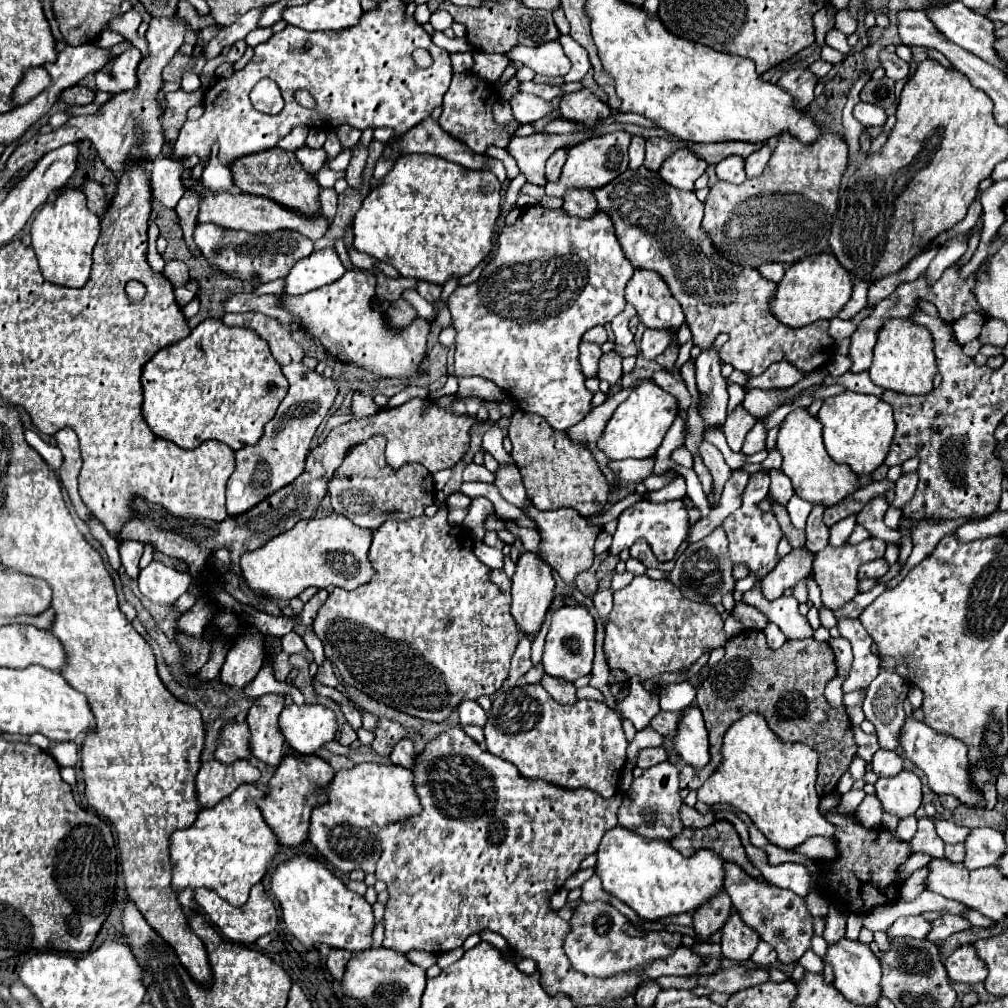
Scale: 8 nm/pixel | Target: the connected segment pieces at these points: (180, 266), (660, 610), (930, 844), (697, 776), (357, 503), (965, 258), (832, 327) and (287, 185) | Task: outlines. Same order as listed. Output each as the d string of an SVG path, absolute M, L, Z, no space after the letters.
M173 259L173 261L167 261L167 263L165 263L163 275L165 275L165 277L167 277L175 287L185 285L185 283L187 283L187 279L189 279L187 265L185 265L183 261L177 261L177 259Z
M639 575L625 589L615 591L613 611L605 627L605 657L609 667L639 675L641 681L665 671L683 671L705 651L725 643L723 619L709 603L695 603L681 595L667 579Z
M921 817L919 819L919 829L915 833L915 837L909 841L909 849L913 853L921 851L921 853L929 853L933 857L943 857L943 841L935 831L935 825L929 817Z
M741 631L725 643L725 657L711 669L711 675L697 691L697 705L703 713L709 731L711 761L705 767L685 765L679 773L681 797L697 789L721 759L721 739L725 731L743 715L759 713L767 719L769 727L783 741L799 741L813 747L819 756L817 769L817 793L829 795L841 775L849 769L849 763L857 755L851 723L845 709L833 709L825 697L825 683L835 675L835 661L829 643L819 643L813 637L801 641L785 641L781 649L767 647L763 631Z
M377 437L361 443L355 451L351 451L351 455L347 455L329 483L329 497L333 509L351 519L355 525L377 529L389 519L403 521L421 517L423 509L435 503L435 483L431 473L419 463L409 463L399 471L391 469L385 461L385 443Z
M982 228L977 229L973 236L968 239L968 248L965 252L965 254L962 256L962 258L957 262L958 265L964 265L966 264L974 255L975 251L978 248L978 244L980 242L981 238L981 233L982 233Z
M835 317L835 319L829 321L829 335L831 335L835 341L847 339L853 331L855 331L855 325L851 325L849 321L843 321L843 319L839 319L839 317Z
M273 147L271 151L261 151L259 155L249 155L247 159L239 159L233 171L233 181L243 193L253 193L253 195L263 195L269 197L285 207L291 207L303 215L313 215L319 213L319 183L313 175L309 175L301 163L297 161L295 153L283 151L279 147Z

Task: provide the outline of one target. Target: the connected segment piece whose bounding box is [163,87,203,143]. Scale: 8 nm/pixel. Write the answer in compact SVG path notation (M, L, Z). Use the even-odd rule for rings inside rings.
M199 87L193 93L185 93L185 91L175 91L175 93L167 93L165 95L165 113L163 113L163 129L165 129L165 139L169 139L171 143L175 143L177 133L181 129L181 125L185 123L185 115L187 109L201 103L203 101L203 87Z

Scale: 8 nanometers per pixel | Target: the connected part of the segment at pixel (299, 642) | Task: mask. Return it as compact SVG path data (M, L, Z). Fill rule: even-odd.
M287 633L285 637L281 637L281 643L283 643L283 651L285 651L287 655L303 653L303 657L305 657L305 659L313 661L313 655L311 655L311 651L307 649L305 641L301 639L301 635L297 635L297 633Z

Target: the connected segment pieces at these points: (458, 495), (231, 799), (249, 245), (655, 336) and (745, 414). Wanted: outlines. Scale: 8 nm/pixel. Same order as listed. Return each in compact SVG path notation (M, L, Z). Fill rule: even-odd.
M460 491L453 493L446 500L448 509L468 508L469 503L471 503L471 499Z
M245 783L215 807L199 809L191 827L177 829L175 835L171 835L171 887L175 891L207 887L231 905L243 905L247 901L249 889L261 881L277 853L277 837L271 827L267 827L255 803L259 797L263 797L263 791L257 789L257 785Z
M197 223L195 245L205 253L209 263L215 265L217 269L221 269L223 273L235 275L243 281L251 279L251 275L257 273L263 283L279 279L279 277L287 277L291 267L313 251L313 241L295 231L275 231L275 233L253 235L253 233L245 233L245 231L221 229L221 227L215 227L213 223ZM221 245L227 245L227 249L219 257L213 257L215 247L221 247Z
M645 329L641 339L641 355L645 359L655 359L667 347L667 331L665 329Z
M743 403L737 405L731 413L727 413L727 421L723 425L723 431L725 431L725 437L727 437L727 445L739 453L741 451L741 445L743 445L743 439L745 435L751 431L751 427L757 423L757 417L751 415Z

